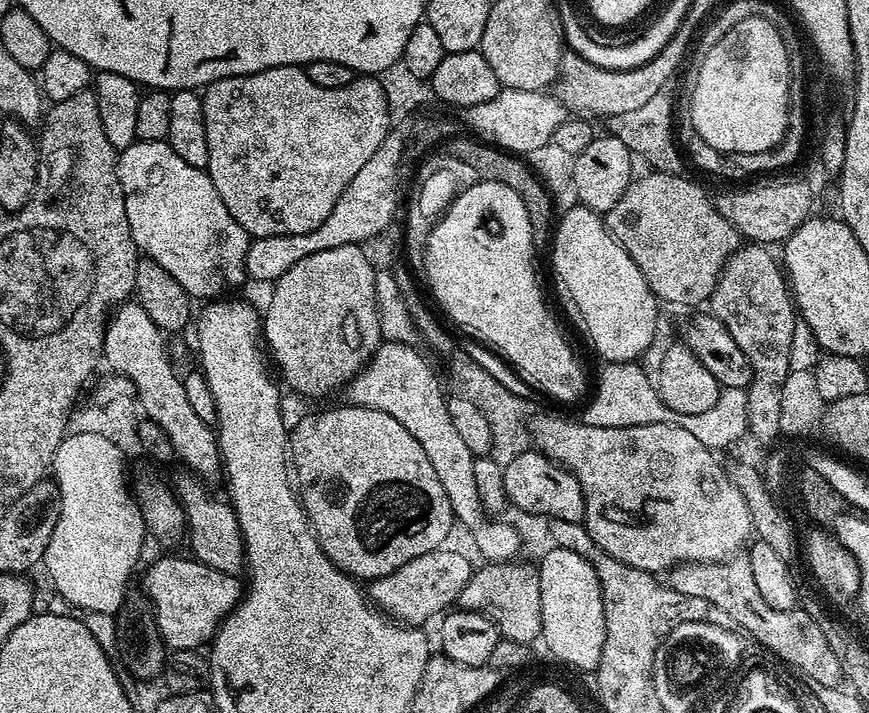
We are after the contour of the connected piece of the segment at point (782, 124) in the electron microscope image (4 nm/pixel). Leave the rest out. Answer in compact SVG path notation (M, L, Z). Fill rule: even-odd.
M764 15L743 19L734 26L729 33L722 37L712 50L707 54L706 60L702 62L698 70L698 82L690 94L692 100L692 128L699 139L704 140L715 150L720 152L761 152L770 150L788 133L788 87L790 86L790 59L787 58L786 42L783 40L783 31L777 29Z

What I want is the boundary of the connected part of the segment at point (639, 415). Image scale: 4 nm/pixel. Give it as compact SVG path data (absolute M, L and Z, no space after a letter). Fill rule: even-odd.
M639 363L603 365L596 380L596 393L582 415L583 423L590 426L646 426L647 424L676 424L693 434L707 448L721 450L735 445L748 432L748 393L738 387L723 388L712 408L698 414L673 413L663 404L653 377L640 369Z

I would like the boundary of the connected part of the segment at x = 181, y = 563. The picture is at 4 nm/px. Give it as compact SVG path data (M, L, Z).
M164 556L154 561L144 576L143 591L165 645L172 650L200 650L236 609L242 595L242 580L240 576L222 574L222 570L214 570L198 559L185 556Z

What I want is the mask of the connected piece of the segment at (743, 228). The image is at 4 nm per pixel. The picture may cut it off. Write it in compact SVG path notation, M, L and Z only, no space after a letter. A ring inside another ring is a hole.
M768 178L765 184L756 184L760 182L752 182L749 188L746 186L736 186L733 192L724 192L720 197L716 196L714 203L717 211L720 212L722 218L733 224L740 232L741 237L745 241L762 244L765 246L779 245L781 242L789 240L798 230L798 226L802 226L805 220L809 219L812 208L812 192L800 180L780 180L784 178Z

